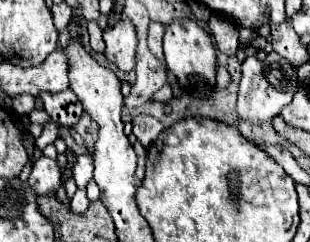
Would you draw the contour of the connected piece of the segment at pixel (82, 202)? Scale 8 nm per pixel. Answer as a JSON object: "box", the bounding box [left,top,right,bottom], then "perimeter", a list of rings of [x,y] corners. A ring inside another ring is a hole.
{"box":[70,187,90,213],"perimeter":[[[78,187],[76,193],[74,193],[74,197],[70,199],[70,205],[72,205],[72,209],[74,209],[76,213],[82,213],[82,211],[90,205],[90,201],[88,201],[88,197],[86,197],[86,191]]]}

